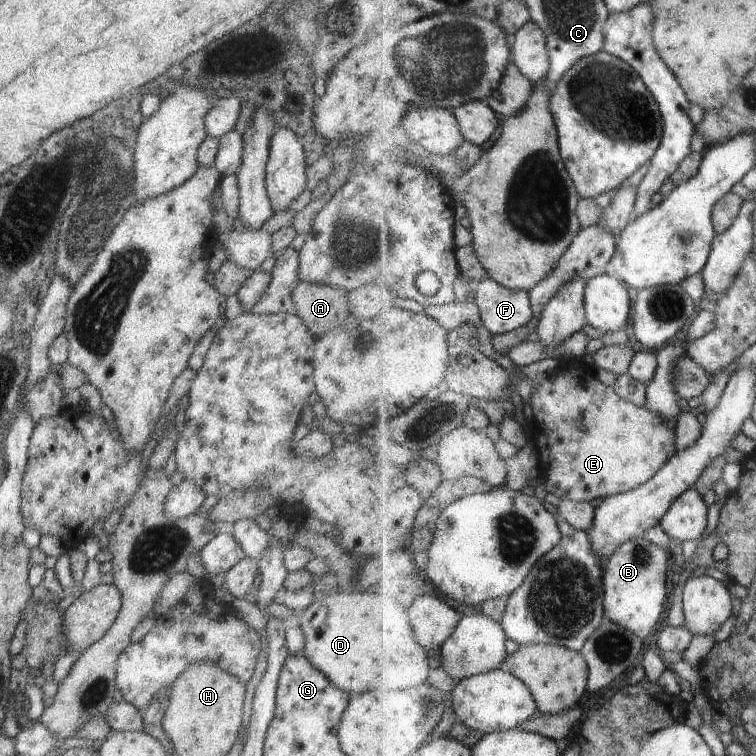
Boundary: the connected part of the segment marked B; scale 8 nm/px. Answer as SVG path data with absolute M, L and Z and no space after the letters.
M646 536L634 538L626 544L622 544L618 552L609 558L605 563L605 611L606 618L636 632L638 636L648 638L652 630L658 626L662 620L662 614L666 610L668 602L668 570L670 570L670 558L668 558L668 549L662 549L658 544L650 542Z

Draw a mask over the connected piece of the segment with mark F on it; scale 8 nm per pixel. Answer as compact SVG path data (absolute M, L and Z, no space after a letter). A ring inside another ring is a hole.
M492 277L479 284L477 302L483 324L493 335L516 332L533 322L531 292L506 288Z

